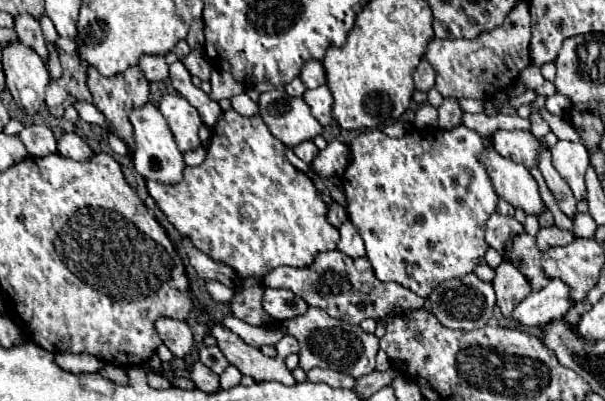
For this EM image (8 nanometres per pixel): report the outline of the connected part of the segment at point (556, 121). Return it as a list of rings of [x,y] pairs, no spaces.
[[[545,109],[541,111],[543,117],[547,119],[550,129],[561,140],[569,140],[572,142],[580,142],[581,138],[574,131],[568,122],[566,122],[563,116],[549,115]]]

